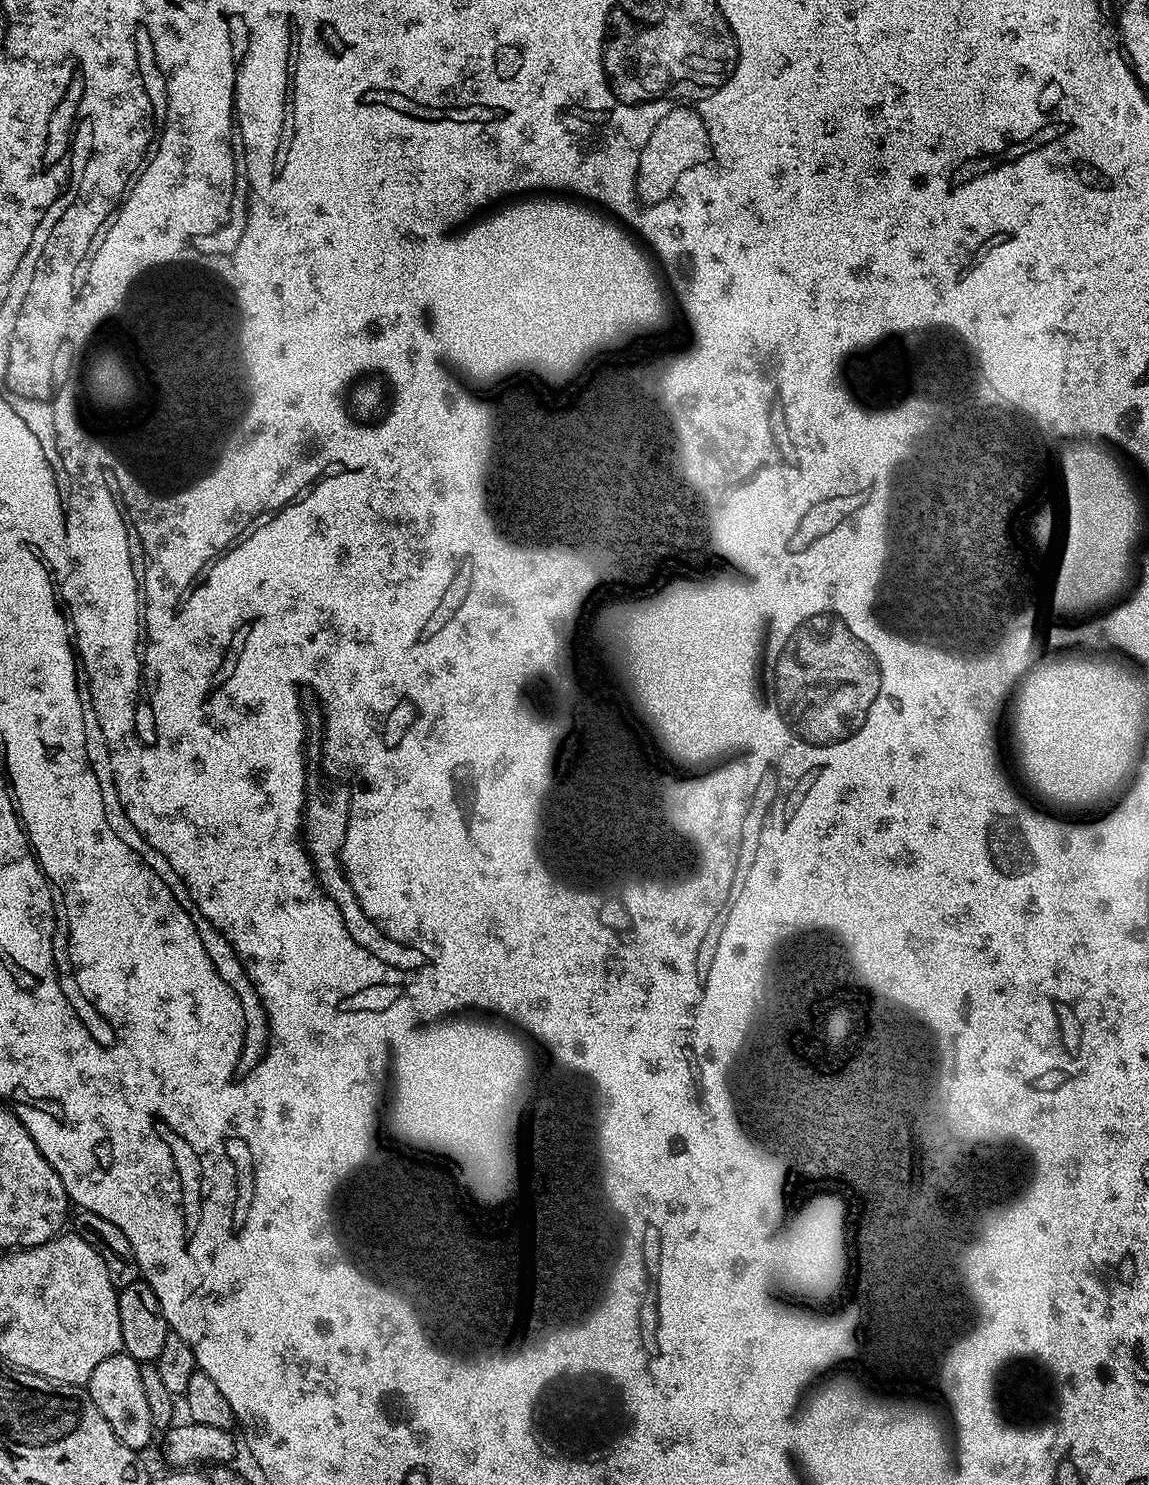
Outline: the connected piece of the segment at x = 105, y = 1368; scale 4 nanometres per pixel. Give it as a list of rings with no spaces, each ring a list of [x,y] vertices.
[[[121,1350],[118,1354],[106,1358],[106,1362],[98,1362],[94,1374],[90,1374],[86,1391],[94,1406],[102,1410],[102,1418],[110,1422],[110,1430],[118,1434],[122,1443],[137,1450],[144,1450],[152,1440],[154,1429],[150,1418],[150,1402],[146,1402],[146,1390],[142,1390],[140,1366],[141,1361]]]

